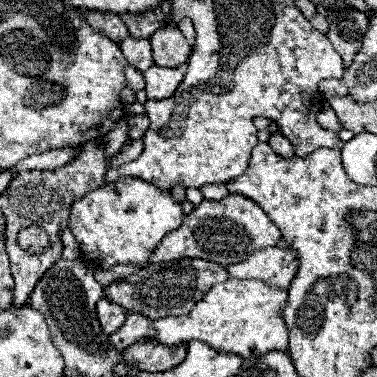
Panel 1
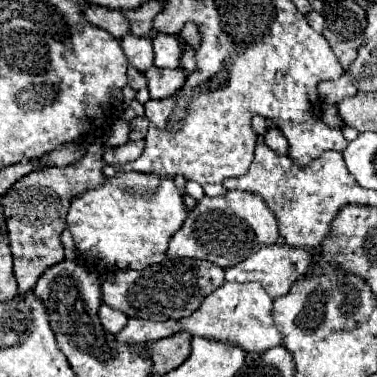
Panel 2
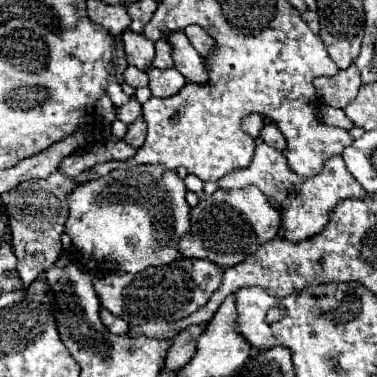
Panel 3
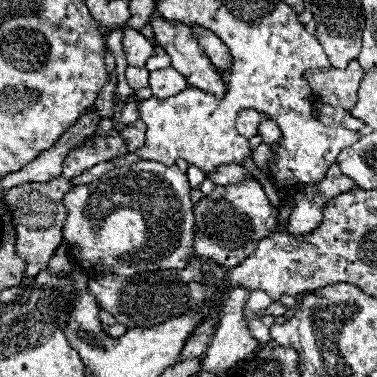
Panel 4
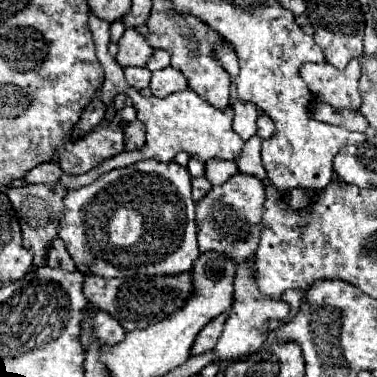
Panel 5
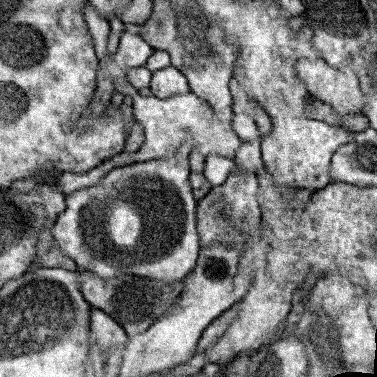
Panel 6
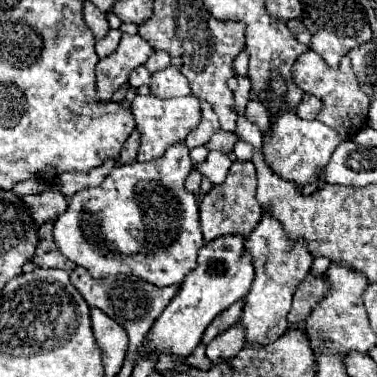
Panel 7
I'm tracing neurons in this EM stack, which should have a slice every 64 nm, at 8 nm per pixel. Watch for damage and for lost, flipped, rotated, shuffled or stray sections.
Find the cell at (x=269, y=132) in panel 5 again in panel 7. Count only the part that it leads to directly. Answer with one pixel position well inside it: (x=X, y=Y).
(x=257, y=112)

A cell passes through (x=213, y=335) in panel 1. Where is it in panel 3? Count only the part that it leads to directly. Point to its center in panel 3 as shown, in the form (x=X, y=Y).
(x=253, y=303)

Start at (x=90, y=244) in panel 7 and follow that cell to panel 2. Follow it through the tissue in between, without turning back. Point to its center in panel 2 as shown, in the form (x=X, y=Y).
(x=126, y=225)

